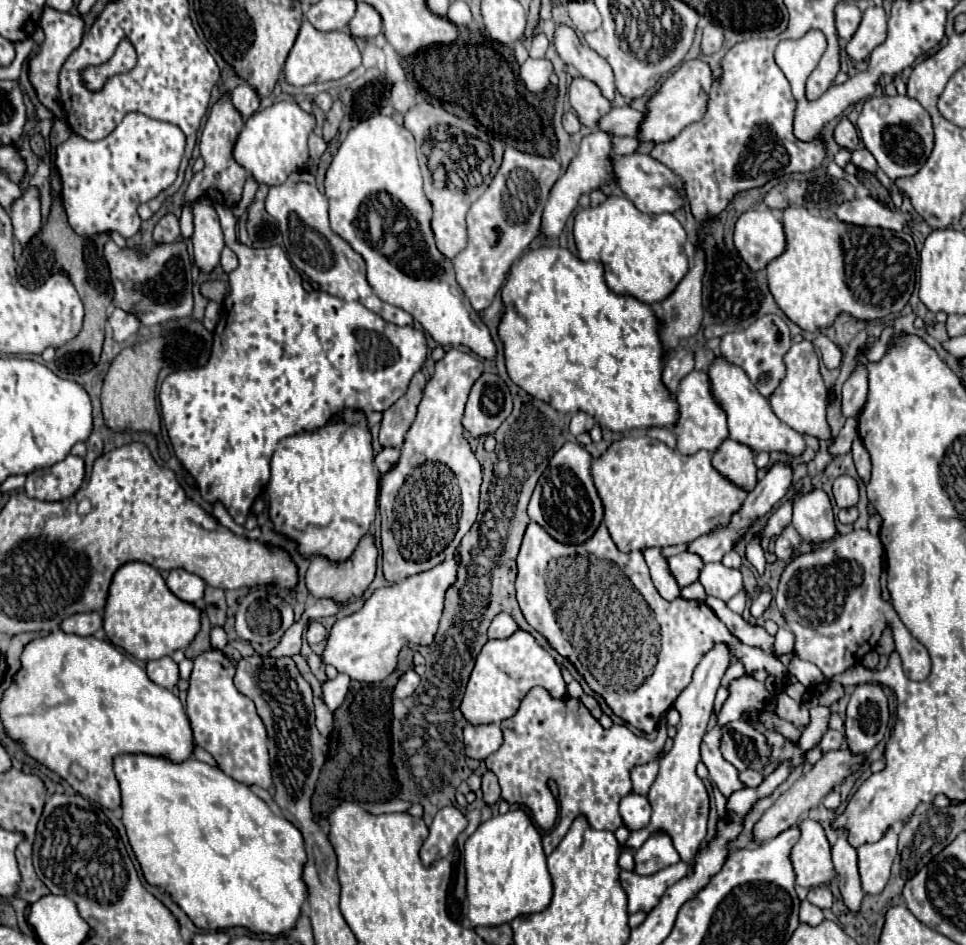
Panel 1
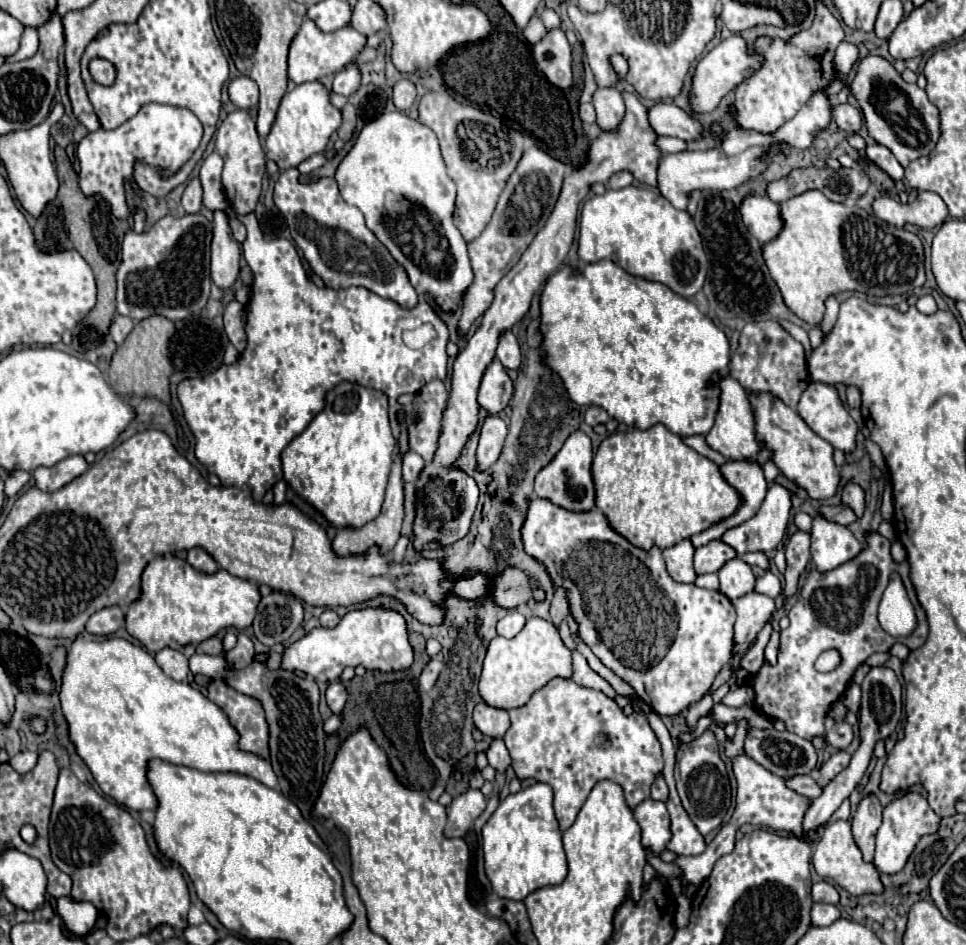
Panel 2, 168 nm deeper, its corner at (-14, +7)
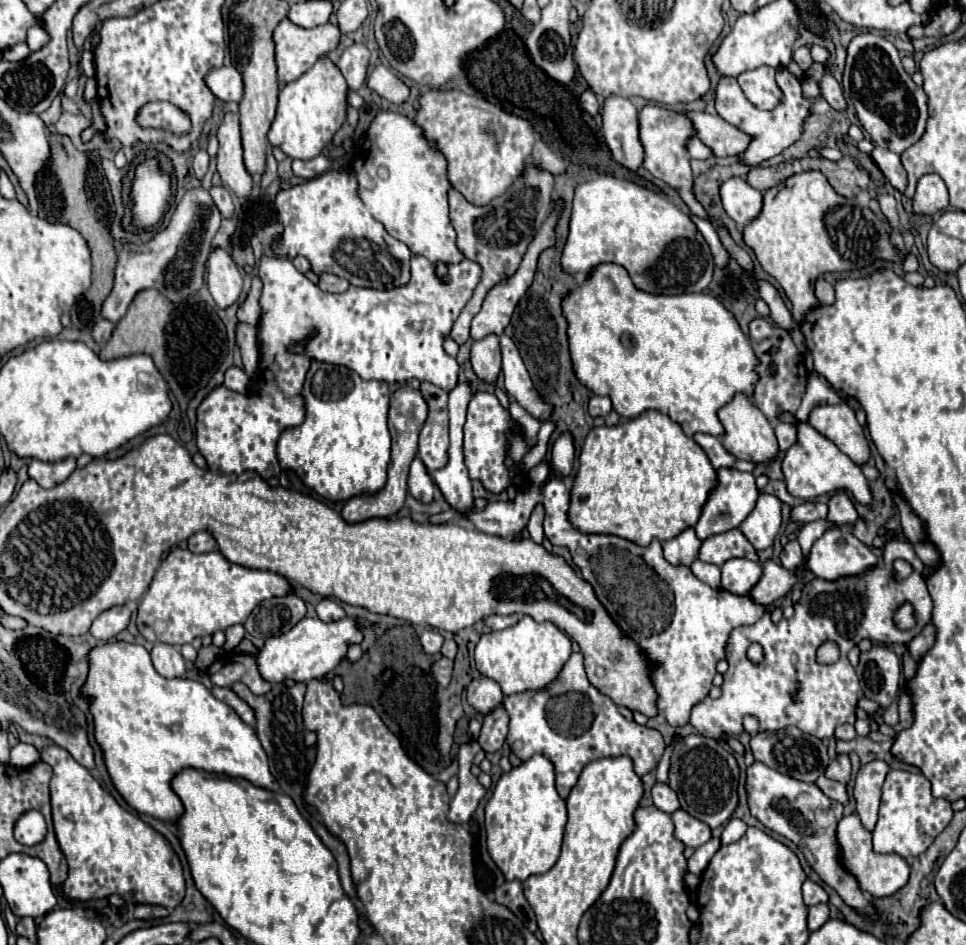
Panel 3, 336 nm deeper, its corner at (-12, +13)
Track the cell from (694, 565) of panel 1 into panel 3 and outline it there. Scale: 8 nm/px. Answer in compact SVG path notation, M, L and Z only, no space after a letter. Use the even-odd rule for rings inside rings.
M737 528L703 540L699 550L699 560L715 566L723 566L729 558L747 558L747 560L759 562L757 550Z

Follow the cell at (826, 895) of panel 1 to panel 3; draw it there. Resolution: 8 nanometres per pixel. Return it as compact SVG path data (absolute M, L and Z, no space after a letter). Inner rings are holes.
M805 880L805 884L803 884L803 902L807 906L813 906L813 904L819 904L819 902L829 902L829 896L823 890L823 886L819 886L817 882Z

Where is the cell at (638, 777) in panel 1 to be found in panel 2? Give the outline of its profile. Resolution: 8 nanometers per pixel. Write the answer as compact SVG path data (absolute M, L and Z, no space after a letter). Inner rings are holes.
M659 776L659 778L655 780L655 784L651 786L651 798L653 798L653 800L659 800L659 802L665 802L665 800L667 800L667 796L669 796L667 784L665 784L663 776Z

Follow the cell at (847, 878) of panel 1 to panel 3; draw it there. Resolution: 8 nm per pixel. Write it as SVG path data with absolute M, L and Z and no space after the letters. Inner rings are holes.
M875 760L863 766L857 774L853 796L857 804L857 816L865 830L873 830L877 824L877 810L881 804L881 786L889 768L885 762Z

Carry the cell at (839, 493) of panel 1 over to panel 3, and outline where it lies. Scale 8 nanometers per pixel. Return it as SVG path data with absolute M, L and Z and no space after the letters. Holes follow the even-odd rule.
M837 492L829 500L829 516L827 518L843 526L843 524L853 524L859 518L859 514L855 510L853 500L845 492Z

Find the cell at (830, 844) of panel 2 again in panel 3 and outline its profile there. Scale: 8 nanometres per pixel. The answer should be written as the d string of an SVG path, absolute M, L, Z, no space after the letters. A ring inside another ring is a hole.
M855 814L843 816L839 820L837 846L841 850L841 866L859 882L859 888L863 892L869 892L871 896L891 896L901 886L905 886L905 882L909 878L907 860L903 860L895 854L875 854L871 848L871 834L861 826L861 822Z

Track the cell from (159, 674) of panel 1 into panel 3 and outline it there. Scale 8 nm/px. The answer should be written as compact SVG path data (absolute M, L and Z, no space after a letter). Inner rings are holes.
M157 642L151 650L151 658L153 658L155 670L165 678L179 678L185 674L185 660L183 660L179 648L175 648L171 644Z

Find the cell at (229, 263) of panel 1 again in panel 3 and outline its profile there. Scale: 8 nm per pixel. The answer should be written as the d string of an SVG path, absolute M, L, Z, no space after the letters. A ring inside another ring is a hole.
M213 186L211 188L211 198L213 198L213 202L215 202L215 206L219 208L219 212L221 212L221 216L223 218L233 218L233 200L231 200L231 192L229 190L225 190L223 186L219 188L219 186Z

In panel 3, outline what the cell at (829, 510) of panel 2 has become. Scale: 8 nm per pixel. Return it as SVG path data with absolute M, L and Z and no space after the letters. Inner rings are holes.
M805 502L805 504L793 508L791 518L805 524L805 522L813 522L813 520L825 518L827 512L829 512L829 508L827 508L827 504L823 504L823 502Z

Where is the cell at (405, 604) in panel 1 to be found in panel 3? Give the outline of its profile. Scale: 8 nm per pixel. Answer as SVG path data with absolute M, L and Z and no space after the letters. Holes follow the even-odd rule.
M345 616L339 622L329 624L321 622L319 618L303 618L287 634L265 640L265 646L255 656L259 672L269 682L283 682L285 678L293 678L297 682L309 682L315 678L323 678L345 658L347 648L351 644L363 642L365 628L377 630L375 624L365 624L353 616Z

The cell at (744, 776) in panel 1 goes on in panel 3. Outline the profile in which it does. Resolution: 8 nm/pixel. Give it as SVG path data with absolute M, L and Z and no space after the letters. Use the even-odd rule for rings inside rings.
M819 776L819 778L815 780L815 786L817 786L825 796L829 796L829 798L841 802L841 804L847 804L845 784L835 782L835 780L829 780L829 778L825 778L825 776Z

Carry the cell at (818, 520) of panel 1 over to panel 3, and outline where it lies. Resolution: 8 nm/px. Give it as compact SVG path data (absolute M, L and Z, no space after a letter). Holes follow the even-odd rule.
M827 530L811 548L805 570L817 578L833 580L845 574L861 574L879 558L849 530Z

